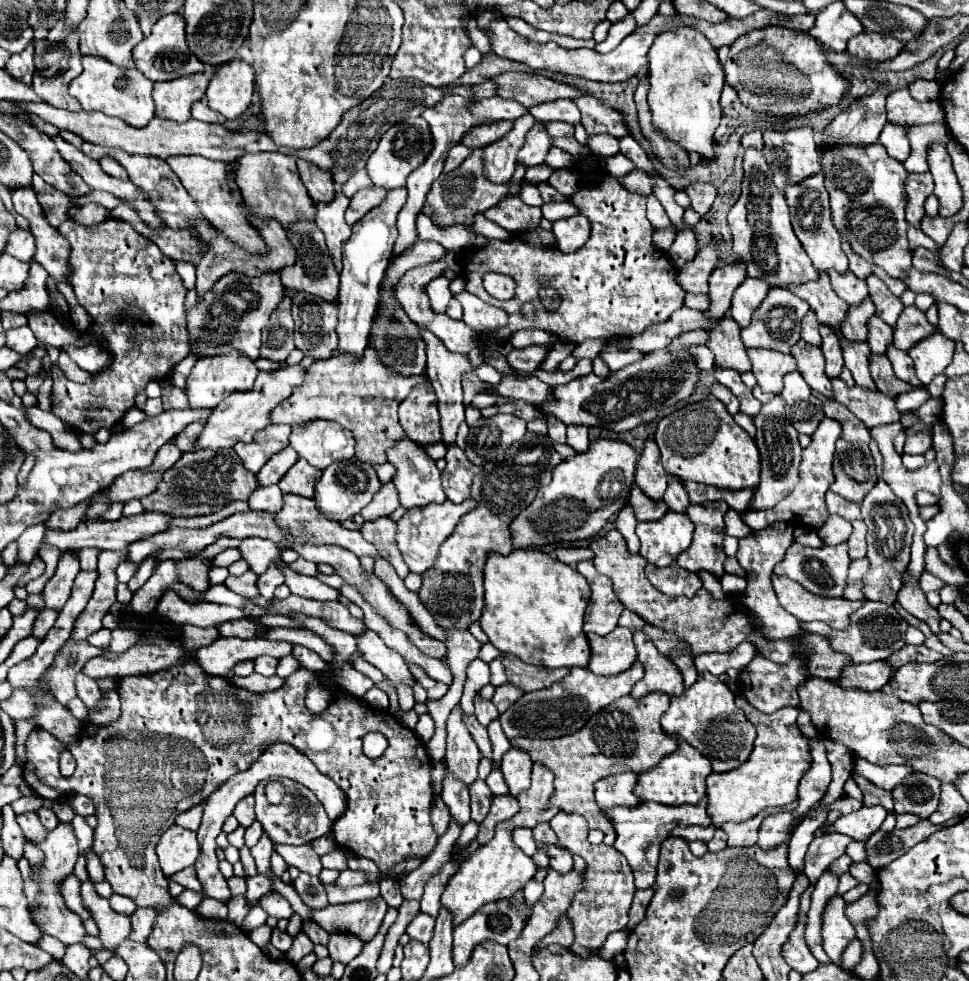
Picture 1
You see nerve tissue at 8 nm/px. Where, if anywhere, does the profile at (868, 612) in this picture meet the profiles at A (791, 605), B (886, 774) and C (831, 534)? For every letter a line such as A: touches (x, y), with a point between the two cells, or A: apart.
A: touches (833, 627)
B: apart
C: apart

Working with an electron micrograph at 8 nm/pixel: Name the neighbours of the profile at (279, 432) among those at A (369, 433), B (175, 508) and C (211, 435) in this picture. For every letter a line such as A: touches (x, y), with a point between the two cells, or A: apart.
A: touches (281, 423)
B: touches (241, 462)
C: touches (252, 438)

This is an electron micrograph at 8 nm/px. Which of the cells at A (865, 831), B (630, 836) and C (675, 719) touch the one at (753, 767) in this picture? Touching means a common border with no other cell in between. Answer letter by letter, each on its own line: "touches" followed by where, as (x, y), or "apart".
A: apart
B: touches (707, 810)
C: touches (753, 739)

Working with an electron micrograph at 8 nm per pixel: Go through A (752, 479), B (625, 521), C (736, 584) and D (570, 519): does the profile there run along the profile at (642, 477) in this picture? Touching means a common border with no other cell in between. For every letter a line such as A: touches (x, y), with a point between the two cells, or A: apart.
A: touches (660, 455)
B: apart
C: apart
D: touches (635, 468)

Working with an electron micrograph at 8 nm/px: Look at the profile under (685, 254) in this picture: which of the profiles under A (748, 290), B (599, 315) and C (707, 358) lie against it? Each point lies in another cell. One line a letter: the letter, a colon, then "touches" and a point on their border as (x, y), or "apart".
A: apart
B: touches (671, 261)
C: apart

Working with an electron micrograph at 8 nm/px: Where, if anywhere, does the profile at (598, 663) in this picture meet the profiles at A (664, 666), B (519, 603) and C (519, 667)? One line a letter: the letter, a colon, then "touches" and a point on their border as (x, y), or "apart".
A: touches (635, 645)
B: touches (590, 650)
C: apart

